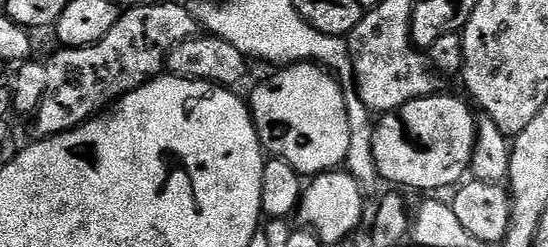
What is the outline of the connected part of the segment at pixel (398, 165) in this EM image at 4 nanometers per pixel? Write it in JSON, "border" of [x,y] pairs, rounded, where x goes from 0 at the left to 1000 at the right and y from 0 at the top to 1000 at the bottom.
{"border":[[[790,385],[755,401],[735,425],[732,441],[723,445],[721,457],[699,462],[684,494],[681,619],[686,644],[688,704],[699,729],[703,717],[704,729],[717,733],[723,749],[739,749],[745,765],[810,765],[816,749],[830,753],[841,729],[838,717],[845,700],[856,696],[861,615],[872,583],[870,462],[861,462],[863,429],[852,405],[847,413],[839,393],[803,389]]]}

